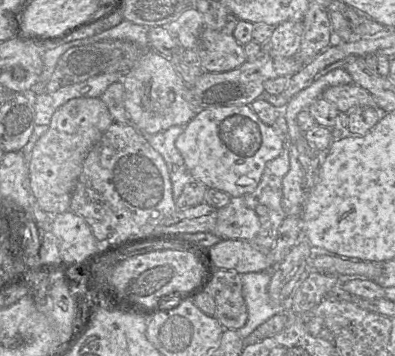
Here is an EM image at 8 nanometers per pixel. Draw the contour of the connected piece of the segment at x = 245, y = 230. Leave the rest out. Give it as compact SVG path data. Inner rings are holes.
M288 148L274 160L267 163L262 178L254 192L237 198L231 198L230 203L218 210L218 218L213 234L221 239L236 239L249 241L264 254L272 249L278 236L278 230L286 218L282 207L282 180L290 169Z

